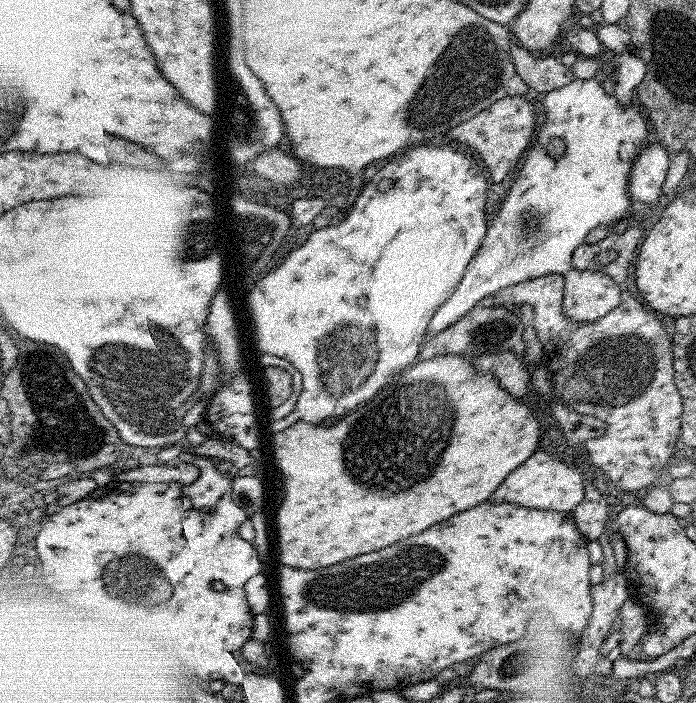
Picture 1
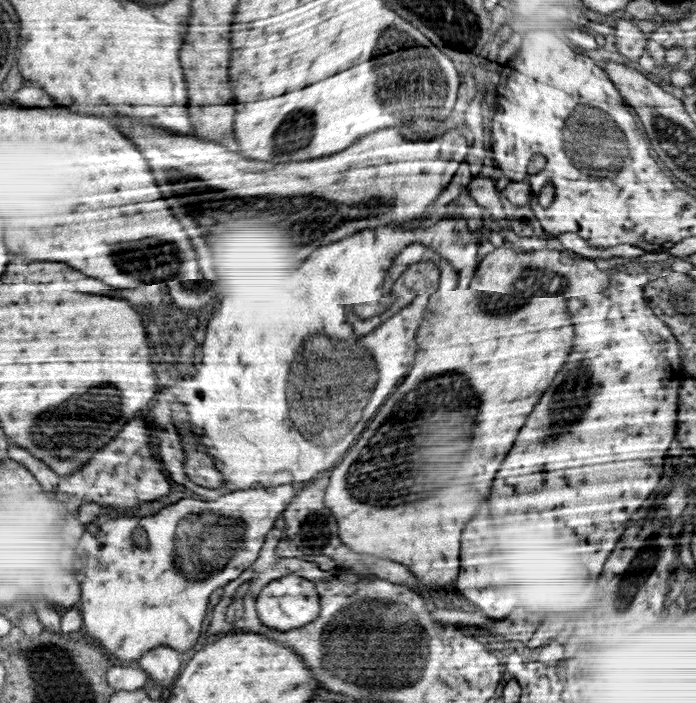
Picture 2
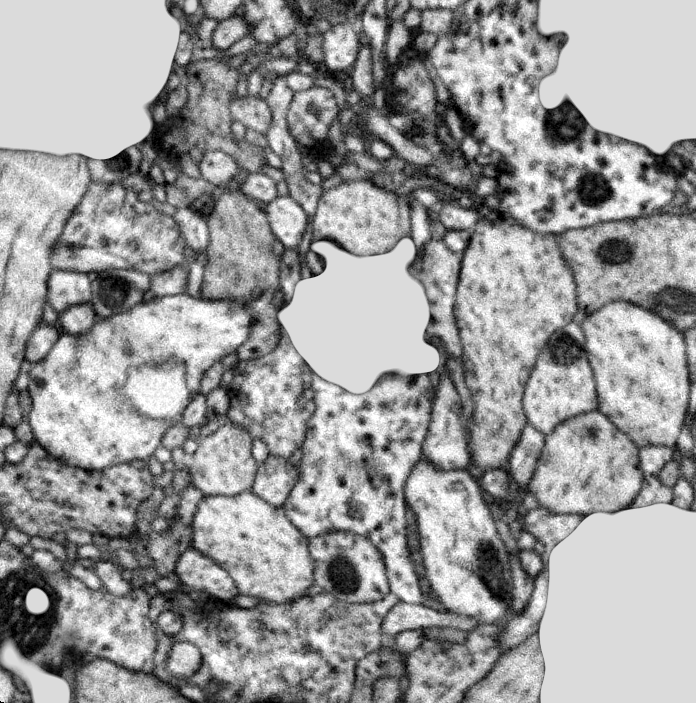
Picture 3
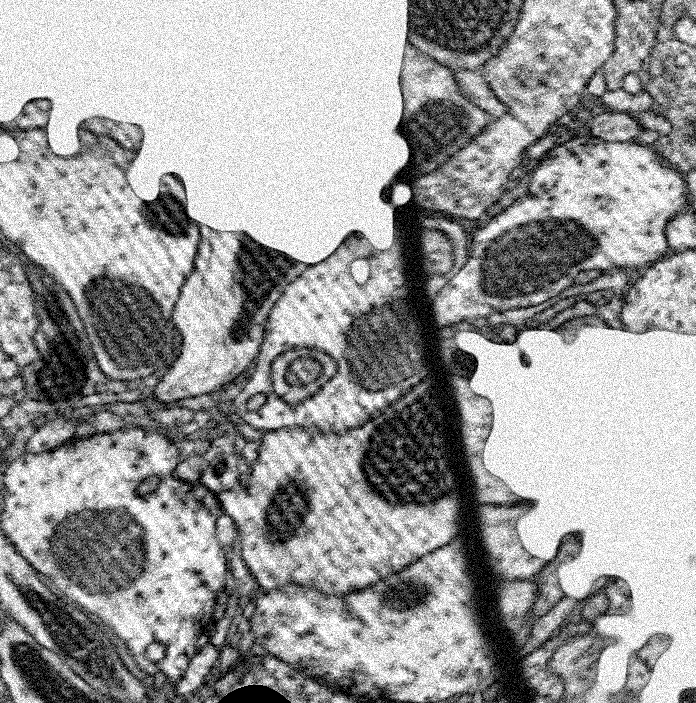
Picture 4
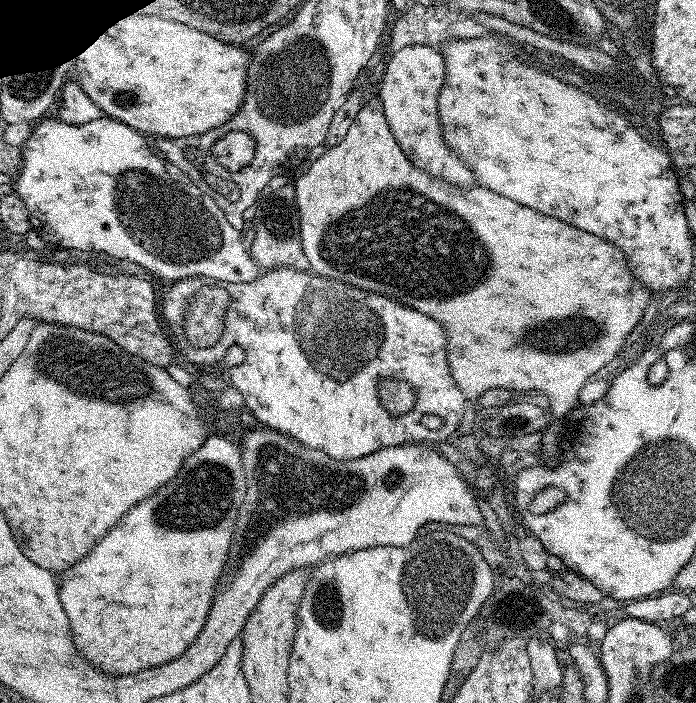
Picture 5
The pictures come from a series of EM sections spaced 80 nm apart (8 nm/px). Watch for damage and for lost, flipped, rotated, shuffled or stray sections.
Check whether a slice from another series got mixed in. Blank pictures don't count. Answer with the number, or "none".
3

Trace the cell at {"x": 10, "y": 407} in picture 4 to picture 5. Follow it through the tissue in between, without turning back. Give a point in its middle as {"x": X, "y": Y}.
{"x": 594, "y": 681}

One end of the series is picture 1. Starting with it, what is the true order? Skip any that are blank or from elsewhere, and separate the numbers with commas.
1, 2, 4, 5

